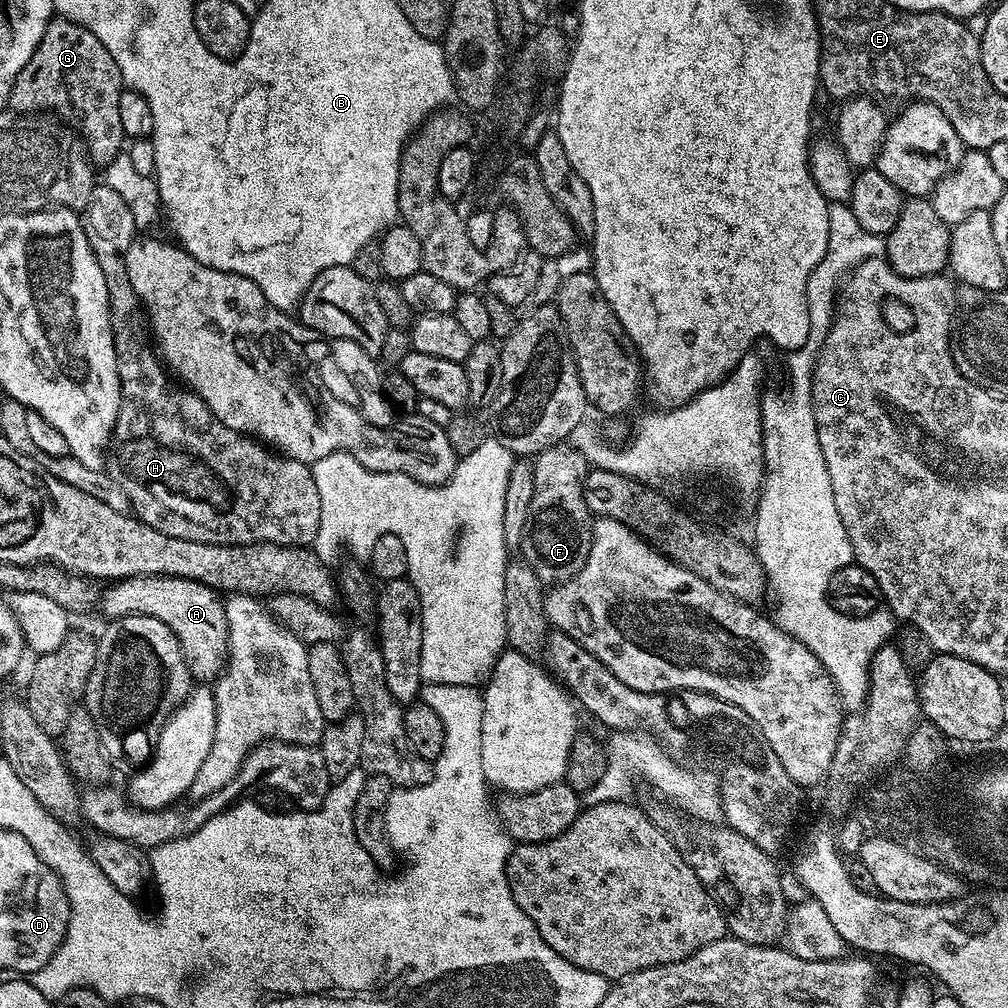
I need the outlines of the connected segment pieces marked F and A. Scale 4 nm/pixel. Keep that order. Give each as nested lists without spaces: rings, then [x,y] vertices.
[[[557,446],[555,448],[547,448],[545,452],[539,453],[535,457],[532,473],[534,474],[534,498],[530,498],[530,514],[526,514],[526,526],[522,530],[522,542],[519,551],[522,555],[524,563],[533,568],[534,574],[538,576],[544,586],[555,586],[563,584],[565,580],[574,578],[574,574],[578,574],[578,570],[582,570],[582,566],[586,566],[586,558],[590,554],[590,546],[592,545],[592,526],[594,523],[594,514],[586,506],[586,498],[584,497],[584,479],[587,478],[590,471],[590,465],[586,462],[586,458],[571,446]]]
[[[125,576],[113,583],[99,599],[105,617],[153,616],[178,638],[188,673],[196,682],[212,682],[226,667],[230,633],[224,600],[217,589],[177,576]]]

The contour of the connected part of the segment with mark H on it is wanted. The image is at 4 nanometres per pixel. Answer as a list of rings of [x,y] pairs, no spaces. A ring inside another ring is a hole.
[[[100,182],[92,189],[92,201],[84,209],[82,219],[90,250],[98,266],[102,266],[102,278],[106,278],[108,291],[114,354],[120,379],[120,409],[116,429],[112,432],[110,452],[116,455],[115,471],[124,472],[123,487],[131,493],[135,503],[137,500],[144,504],[149,496],[166,511],[205,528],[217,544],[315,545],[320,529],[320,499],[311,467],[277,454],[261,441],[218,422],[204,399],[170,378],[165,365],[158,359],[157,349],[150,339],[144,305],[140,303],[138,294],[134,294],[134,286],[130,286],[130,274],[126,274],[126,250],[130,250],[132,241],[138,236],[130,206],[126,206],[122,197],[110,190],[108,184]]]

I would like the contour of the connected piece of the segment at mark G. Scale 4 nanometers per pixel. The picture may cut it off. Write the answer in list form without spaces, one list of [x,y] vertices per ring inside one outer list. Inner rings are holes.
[[[53,18],[46,34],[42,34],[42,42],[38,42],[34,54],[30,54],[30,62],[22,66],[22,70],[12,81],[10,104],[20,114],[51,114],[67,122],[83,141],[89,161],[96,166],[107,166],[114,162],[116,156],[121,155],[126,144],[122,117],[118,115],[118,98],[125,91],[118,62],[110,58],[110,50],[106,50],[106,46],[102,46],[102,42],[98,42],[98,38],[90,34],[90,30],[63,18]]]

